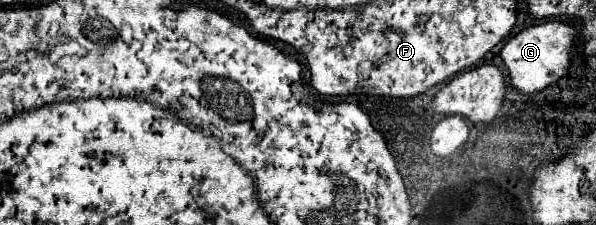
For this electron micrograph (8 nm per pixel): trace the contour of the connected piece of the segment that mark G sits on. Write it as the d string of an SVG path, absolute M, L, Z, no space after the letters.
M550 20L538 26L530 26L510 38L502 50L500 58L508 70L510 86L522 94L534 94L556 82L570 68L570 52L576 40L576 30L570 24L562 24L558 20Z

